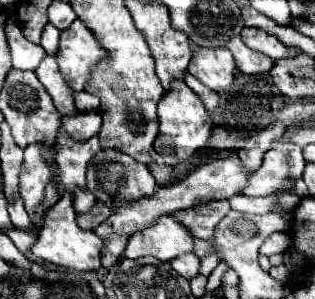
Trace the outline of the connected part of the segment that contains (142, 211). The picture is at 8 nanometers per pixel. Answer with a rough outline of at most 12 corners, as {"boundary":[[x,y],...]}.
{"boundary":[[237,155],[197,167],[151,197],[125,201],[95,229],[101,265],[123,259],[131,233],[189,205],[241,193]]}

